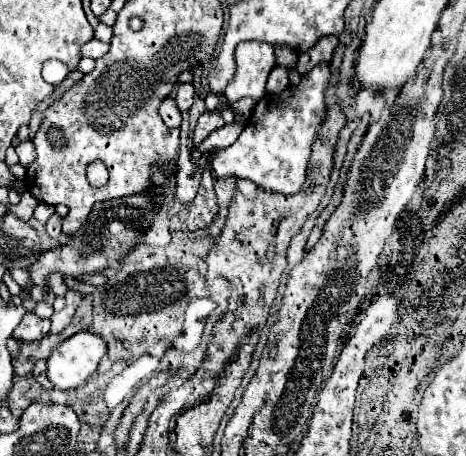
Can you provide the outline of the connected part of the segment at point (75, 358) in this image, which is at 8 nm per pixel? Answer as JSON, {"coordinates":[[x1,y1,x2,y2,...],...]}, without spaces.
{"coordinates":[[82,330,60,342,60,346,50,352,46,360,48,380,60,390,78,388,88,376,96,374,98,362,104,354,106,342,100,336]]}

